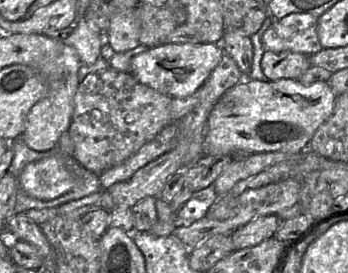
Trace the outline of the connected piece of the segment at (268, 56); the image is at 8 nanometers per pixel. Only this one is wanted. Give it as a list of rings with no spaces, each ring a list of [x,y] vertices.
[[[265,50],[261,58],[261,69],[269,81],[298,80],[311,67],[310,56],[290,51]]]

